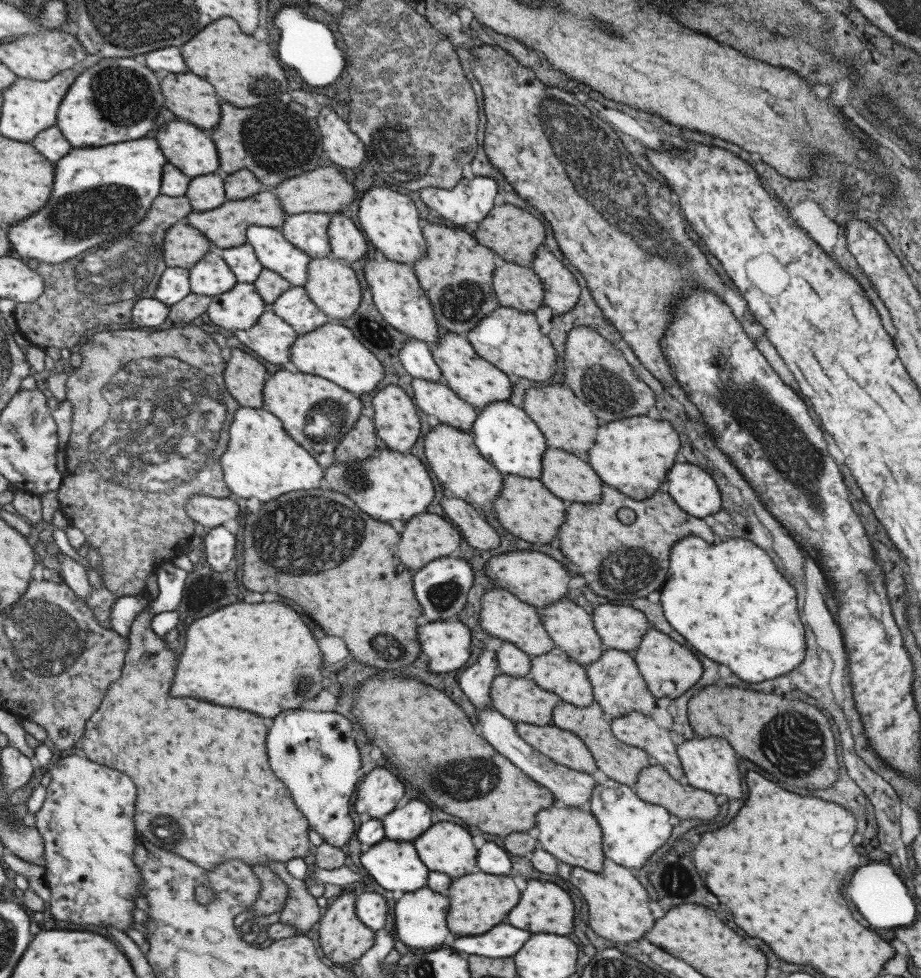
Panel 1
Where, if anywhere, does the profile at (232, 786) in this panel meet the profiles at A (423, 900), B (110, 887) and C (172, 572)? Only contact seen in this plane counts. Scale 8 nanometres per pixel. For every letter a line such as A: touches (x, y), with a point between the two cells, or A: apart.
A: apart
B: touches (130, 781)
C: touches (148, 610)

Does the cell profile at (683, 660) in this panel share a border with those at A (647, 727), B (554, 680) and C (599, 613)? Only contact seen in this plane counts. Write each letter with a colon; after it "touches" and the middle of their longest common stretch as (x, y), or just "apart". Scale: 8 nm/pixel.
A: apart
B: apart
C: touches (640, 641)

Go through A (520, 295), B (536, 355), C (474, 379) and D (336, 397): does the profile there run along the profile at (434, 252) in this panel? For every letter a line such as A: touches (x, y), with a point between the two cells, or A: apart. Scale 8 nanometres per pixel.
A: touches (492, 288)
B: touches (483, 317)
C: touches (451, 331)
D: apart

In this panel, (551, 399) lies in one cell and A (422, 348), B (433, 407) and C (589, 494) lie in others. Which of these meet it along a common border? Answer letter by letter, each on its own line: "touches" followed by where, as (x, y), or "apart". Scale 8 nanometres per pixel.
A: apart
B: apart
C: touches (566, 452)

